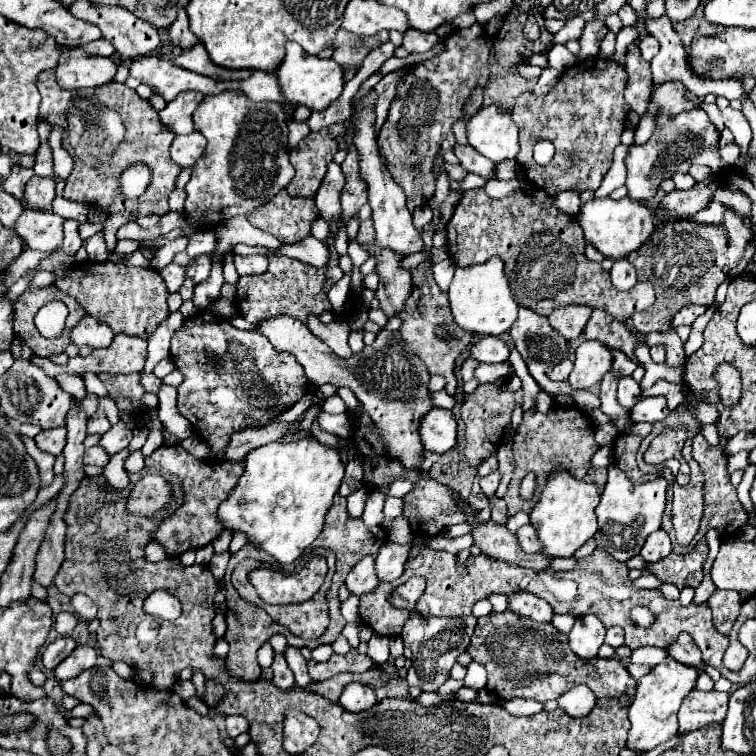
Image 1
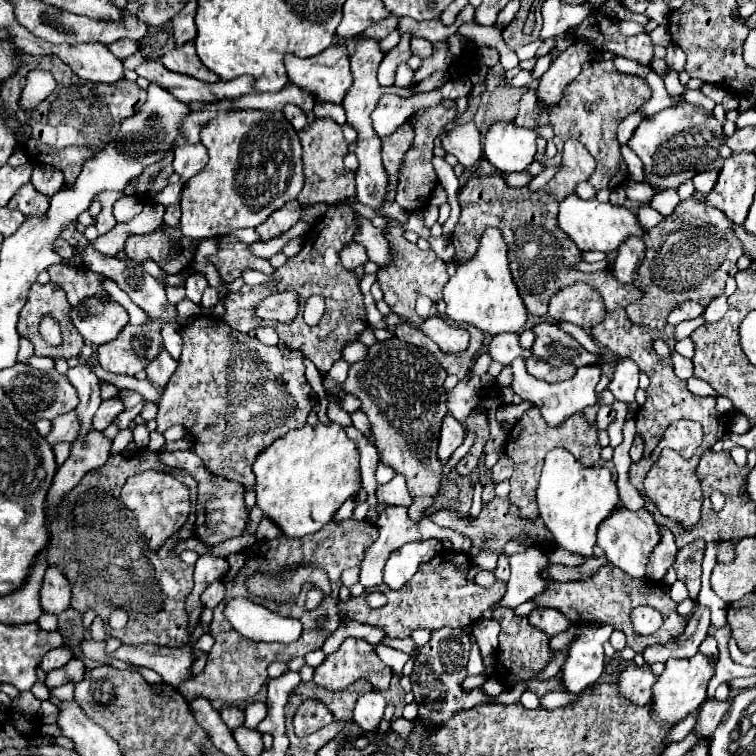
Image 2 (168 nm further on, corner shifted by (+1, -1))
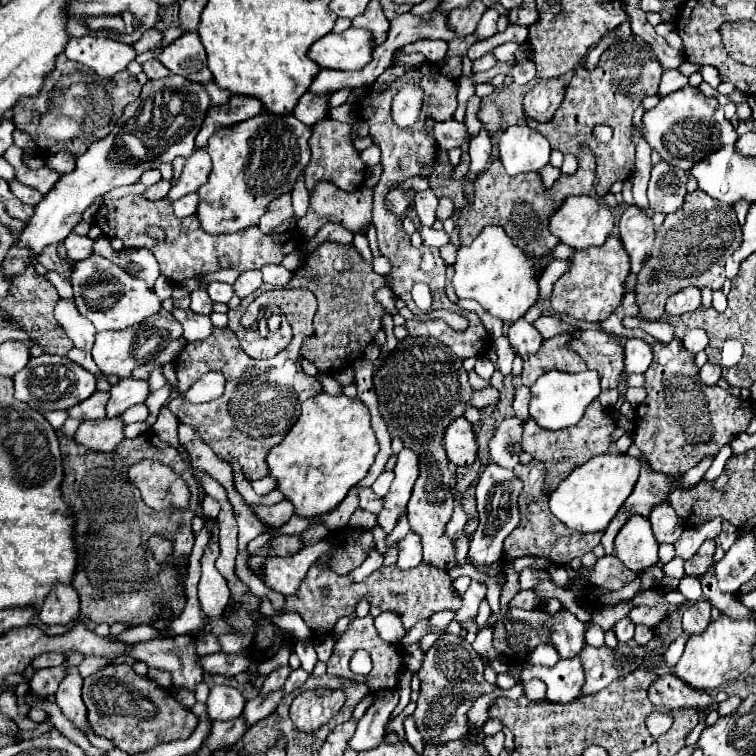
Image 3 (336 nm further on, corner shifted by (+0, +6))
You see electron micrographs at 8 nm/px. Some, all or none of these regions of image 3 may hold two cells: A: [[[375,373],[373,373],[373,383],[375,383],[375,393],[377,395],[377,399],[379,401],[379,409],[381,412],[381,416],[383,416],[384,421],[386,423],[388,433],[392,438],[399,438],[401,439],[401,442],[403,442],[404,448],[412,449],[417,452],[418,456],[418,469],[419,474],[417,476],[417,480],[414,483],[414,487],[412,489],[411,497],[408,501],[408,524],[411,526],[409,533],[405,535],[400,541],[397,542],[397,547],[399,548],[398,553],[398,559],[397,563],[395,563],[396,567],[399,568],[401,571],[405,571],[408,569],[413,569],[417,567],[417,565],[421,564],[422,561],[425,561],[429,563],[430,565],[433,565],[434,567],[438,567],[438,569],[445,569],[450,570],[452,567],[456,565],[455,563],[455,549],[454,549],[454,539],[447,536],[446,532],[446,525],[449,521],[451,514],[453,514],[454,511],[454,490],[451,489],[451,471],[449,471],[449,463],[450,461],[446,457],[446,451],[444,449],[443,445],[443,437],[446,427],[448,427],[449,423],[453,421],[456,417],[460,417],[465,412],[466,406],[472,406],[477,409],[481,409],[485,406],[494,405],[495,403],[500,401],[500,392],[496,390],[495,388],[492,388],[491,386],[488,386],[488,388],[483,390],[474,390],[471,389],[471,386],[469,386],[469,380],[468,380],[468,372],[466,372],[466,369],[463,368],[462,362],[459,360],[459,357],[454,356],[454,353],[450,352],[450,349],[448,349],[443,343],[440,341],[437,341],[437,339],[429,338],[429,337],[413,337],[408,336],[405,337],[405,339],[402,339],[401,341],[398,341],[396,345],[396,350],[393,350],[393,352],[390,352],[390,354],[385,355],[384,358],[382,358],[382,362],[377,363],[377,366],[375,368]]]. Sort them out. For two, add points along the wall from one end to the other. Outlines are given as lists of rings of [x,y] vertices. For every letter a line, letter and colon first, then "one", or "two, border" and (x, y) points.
A: two, border (410, 531), (412, 530), (421, 541), (422, 560)

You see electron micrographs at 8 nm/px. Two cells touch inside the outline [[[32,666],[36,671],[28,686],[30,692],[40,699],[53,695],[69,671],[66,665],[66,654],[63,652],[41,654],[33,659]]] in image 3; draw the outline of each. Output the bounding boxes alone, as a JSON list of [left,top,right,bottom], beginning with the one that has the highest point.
[[32,652,66,670],[28,664,68,699]]

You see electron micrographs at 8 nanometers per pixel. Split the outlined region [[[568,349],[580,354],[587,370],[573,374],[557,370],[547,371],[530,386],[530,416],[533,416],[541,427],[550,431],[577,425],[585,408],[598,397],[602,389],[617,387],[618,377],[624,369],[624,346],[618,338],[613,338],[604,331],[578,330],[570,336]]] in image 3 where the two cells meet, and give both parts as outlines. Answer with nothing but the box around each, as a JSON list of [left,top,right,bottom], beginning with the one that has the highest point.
[[568,330,624,389],[529,370,602,431]]

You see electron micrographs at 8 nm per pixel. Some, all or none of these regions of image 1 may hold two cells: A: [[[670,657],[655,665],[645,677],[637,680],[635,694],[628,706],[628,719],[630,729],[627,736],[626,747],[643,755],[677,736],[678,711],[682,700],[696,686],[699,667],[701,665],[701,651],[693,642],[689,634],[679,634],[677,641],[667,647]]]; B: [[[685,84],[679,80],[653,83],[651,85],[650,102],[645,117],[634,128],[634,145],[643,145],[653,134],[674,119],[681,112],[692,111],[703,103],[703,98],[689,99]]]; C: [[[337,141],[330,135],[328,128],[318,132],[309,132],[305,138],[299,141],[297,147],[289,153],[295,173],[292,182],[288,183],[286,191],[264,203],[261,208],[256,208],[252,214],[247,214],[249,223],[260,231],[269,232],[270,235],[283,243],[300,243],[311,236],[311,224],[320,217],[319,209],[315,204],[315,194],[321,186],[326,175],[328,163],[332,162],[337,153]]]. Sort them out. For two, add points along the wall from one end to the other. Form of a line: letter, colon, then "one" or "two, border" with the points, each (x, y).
A: two, border (669, 657), (682, 662), (694, 667)
B: two, border (650, 102), (658, 106), (654, 115), (654, 133)
C: two, border (286, 190), (291, 196), (313, 198)

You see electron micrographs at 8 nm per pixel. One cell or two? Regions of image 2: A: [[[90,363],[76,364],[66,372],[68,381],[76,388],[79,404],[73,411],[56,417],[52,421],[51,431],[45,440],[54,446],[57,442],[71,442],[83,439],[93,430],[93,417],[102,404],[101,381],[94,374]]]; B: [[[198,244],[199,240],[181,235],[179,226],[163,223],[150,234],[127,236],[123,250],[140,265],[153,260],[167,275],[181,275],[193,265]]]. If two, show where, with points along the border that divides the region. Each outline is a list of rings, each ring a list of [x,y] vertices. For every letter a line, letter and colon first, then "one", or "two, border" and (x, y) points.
A: two, border (73, 410), (80, 423), (78, 437)
B: one

